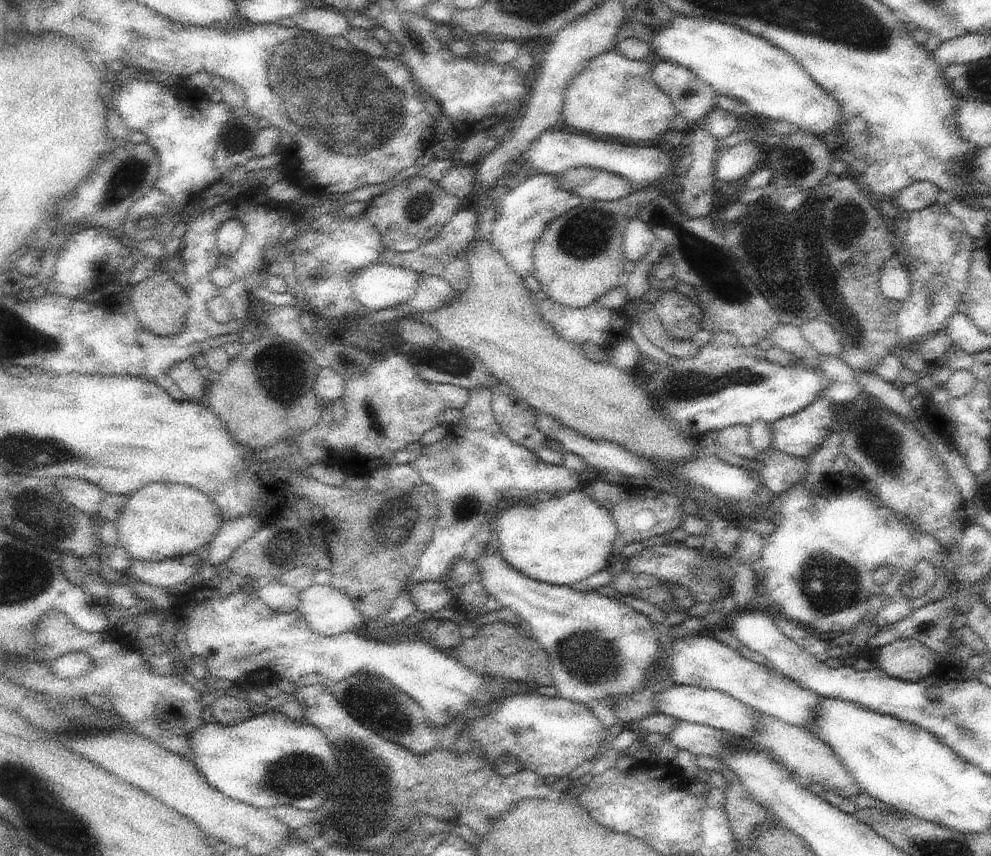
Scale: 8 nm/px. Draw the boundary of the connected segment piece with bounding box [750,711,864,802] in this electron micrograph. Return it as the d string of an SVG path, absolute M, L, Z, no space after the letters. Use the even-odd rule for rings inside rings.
M756 712L759 717L759 728L750 740L774 754L778 760L792 770L792 773L796 772L802 778L808 776L813 783L821 785L824 790L834 791L842 797L856 802L859 794L864 794L858 782L828 744L804 728L794 727L774 719L771 715Z

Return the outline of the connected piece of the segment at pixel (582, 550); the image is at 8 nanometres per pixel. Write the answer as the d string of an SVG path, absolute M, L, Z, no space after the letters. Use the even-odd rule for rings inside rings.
M577 489L568 493L564 492L564 494L562 494L562 496L559 498L556 495L555 498L552 498L552 500L546 500L546 502L528 501L523 503L518 502L516 504L503 505L500 509L500 512L494 519L494 525L499 534L498 545L500 546L501 550L500 554L502 554L505 562L509 566L512 566L517 572L520 572L523 576L550 585L574 584L580 582L581 580L590 578L597 572L605 570L609 566L612 557L614 556L614 548L616 546L615 543L619 536L617 525L614 523L610 512L607 512L602 506L599 506L589 492L582 492L582 490Z

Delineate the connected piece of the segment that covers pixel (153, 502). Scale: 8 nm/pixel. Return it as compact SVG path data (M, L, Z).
M151 483L143 488L140 488L137 492L134 492L129 496L127 504L123 507L122 515L118 520L118 536L120 547L126 548L128 550L131 561L164 561L165 559L174 559L180 556L187 556L197 548L206 546L212 541L212 538L221 530L223 526L223 521L221 520L221 513L218 508L202 493L196 488L184 485L184 484L173 484L173 483Z

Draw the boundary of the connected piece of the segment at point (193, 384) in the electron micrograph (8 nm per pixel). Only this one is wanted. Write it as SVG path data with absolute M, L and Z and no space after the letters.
M190 360L177 361L169 369L169 378L180 388L185 399L206 401L208 380L200 375L199 369Z

